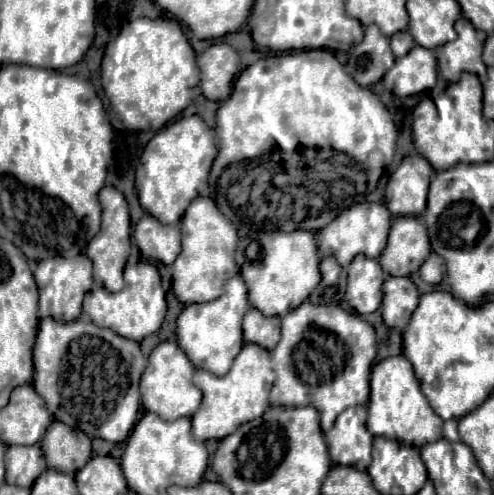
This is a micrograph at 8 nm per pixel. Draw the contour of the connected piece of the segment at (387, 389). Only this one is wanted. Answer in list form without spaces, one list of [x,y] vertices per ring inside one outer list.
[[[403,354],[385,358],[375,364],[371,372],[371,396],[367,414],[367,430],[373,436],[387,436],[421,448],[423,444],[441,438],[441,426],[443,420],[429,406],[427,396],[423,396],[419,388],[419,380],[415,380],[413,368]]]

